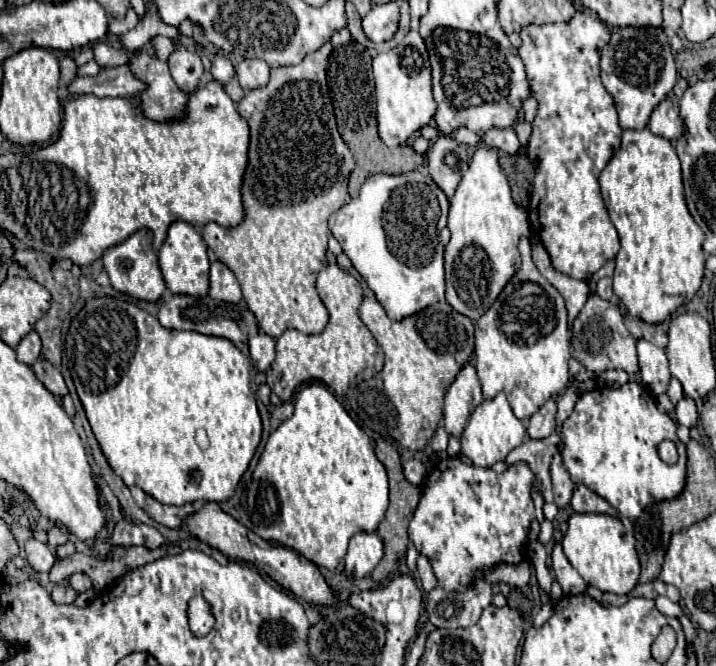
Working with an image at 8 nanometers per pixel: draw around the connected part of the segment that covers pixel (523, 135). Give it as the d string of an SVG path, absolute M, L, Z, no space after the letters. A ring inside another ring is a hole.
M522 116L516 120L514 124L514 130L518 134L518 140L520 140L520 150L518 150L518 156L524 156L526 154L526 146L528 146L528 140L530 140L530 134L532 134L532 126L530 122L526 122Z

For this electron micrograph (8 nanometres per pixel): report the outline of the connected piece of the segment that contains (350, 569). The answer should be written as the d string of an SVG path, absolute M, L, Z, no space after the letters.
M358 532L350 538L348 554L344 558L346 574L352 578L364 578L372 574L376 564L384 556L384 542L376 532Z

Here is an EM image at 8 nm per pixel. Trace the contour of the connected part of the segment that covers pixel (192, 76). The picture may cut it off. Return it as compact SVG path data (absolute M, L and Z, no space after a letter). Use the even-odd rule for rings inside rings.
M184 46L176 48L168 58L168 66L170 66L170 74L180 90L184 90L184 92L196 90L200 76L202 76L202 62L196 52L192 52Z

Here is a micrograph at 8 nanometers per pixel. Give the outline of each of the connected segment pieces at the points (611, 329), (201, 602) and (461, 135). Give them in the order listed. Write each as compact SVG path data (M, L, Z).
M592 294L578 314L574 328L572 328L572 356L578 358L580 364L584 364L588 370L600 374L610 368L626 370L630 376L638 372L638 358L636 358L636 338L630 336L630 332L624 326L622 312L616 304L598 298Z
M194 596L188 602L188 624L190 624L190 632L194 636L204 636L206 630L212 630L214 626L214 614L210 610L210 604L206 598L202 596Z
M460 128L460 130L456 132L456 140L462 142L462 144L466 144L466 146L470 146L470 148L474 148L474 146L480 144L480 136L478 136L476 132L468 130L468 128Z

